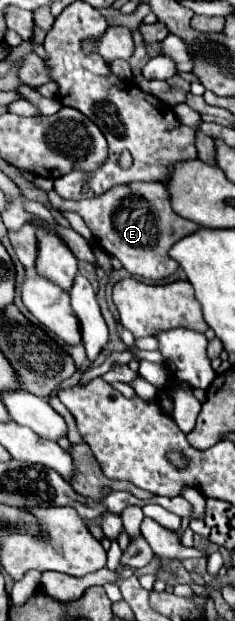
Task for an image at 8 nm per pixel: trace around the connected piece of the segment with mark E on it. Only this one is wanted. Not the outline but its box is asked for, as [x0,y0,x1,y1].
[49,183,199,279]

